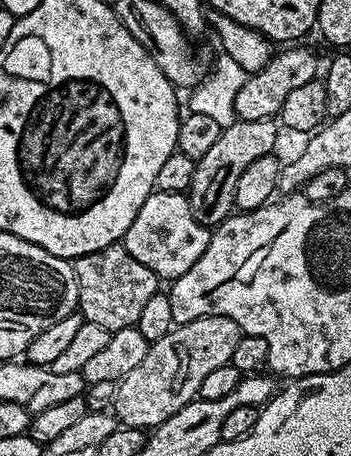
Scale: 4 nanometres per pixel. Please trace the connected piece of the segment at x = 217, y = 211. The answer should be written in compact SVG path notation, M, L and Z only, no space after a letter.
M236 119L234 123L231 125L228 123L224 127L216 144L205 153L205 158L195 161L189 199L197 222L208 226L218 226L232 215L235 208L237 181L241 179L245 166L257 162L257 158L272 155L276 151L275 143L279 140L279 132L281 133L280 125L274 119Z

